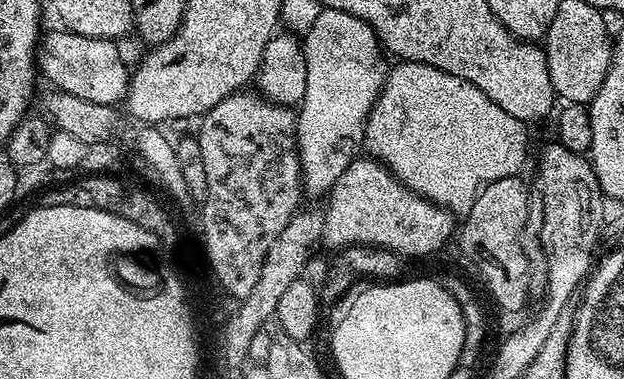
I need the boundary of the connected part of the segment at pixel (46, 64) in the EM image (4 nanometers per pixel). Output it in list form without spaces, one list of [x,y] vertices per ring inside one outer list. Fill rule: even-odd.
[[[58,28],[42,35],[37,47],[37,70],[64,94],[93,100],[93,104],[115,106],[127,97],[129,66],[123,63],[123,54],[109,38],[94,38],[74,34],[72,30]]]

